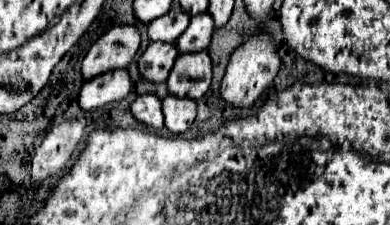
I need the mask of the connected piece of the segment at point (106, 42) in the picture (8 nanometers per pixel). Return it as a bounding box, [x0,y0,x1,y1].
[82,25,140,77]

